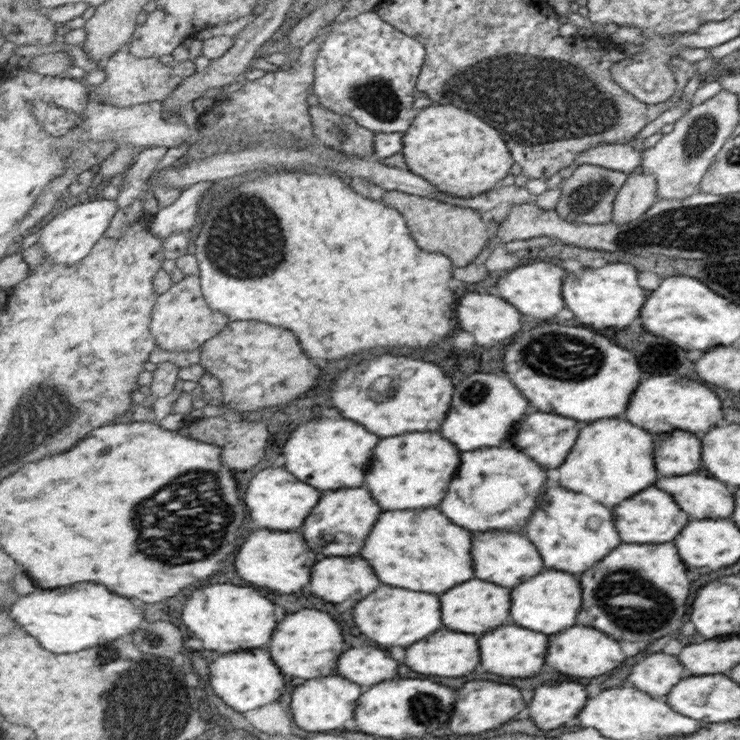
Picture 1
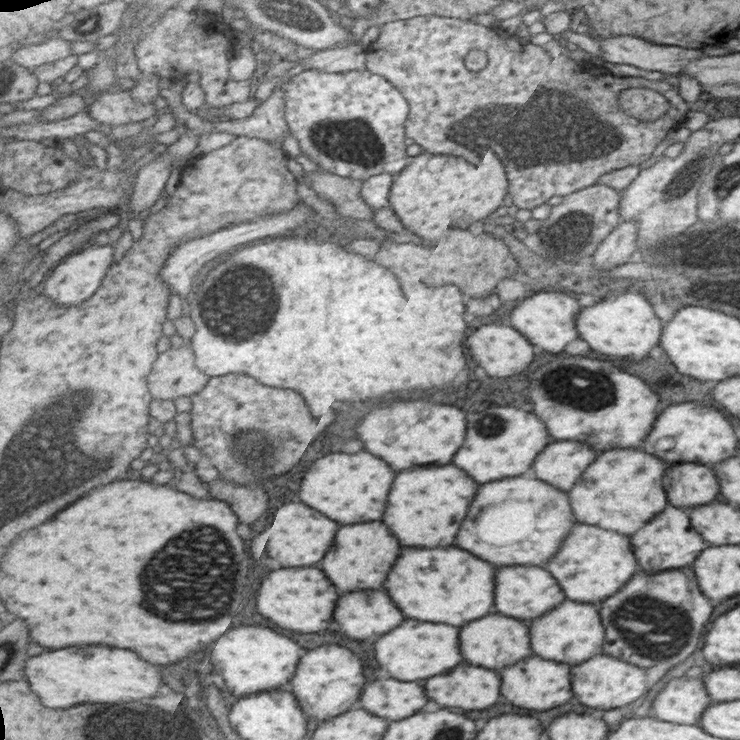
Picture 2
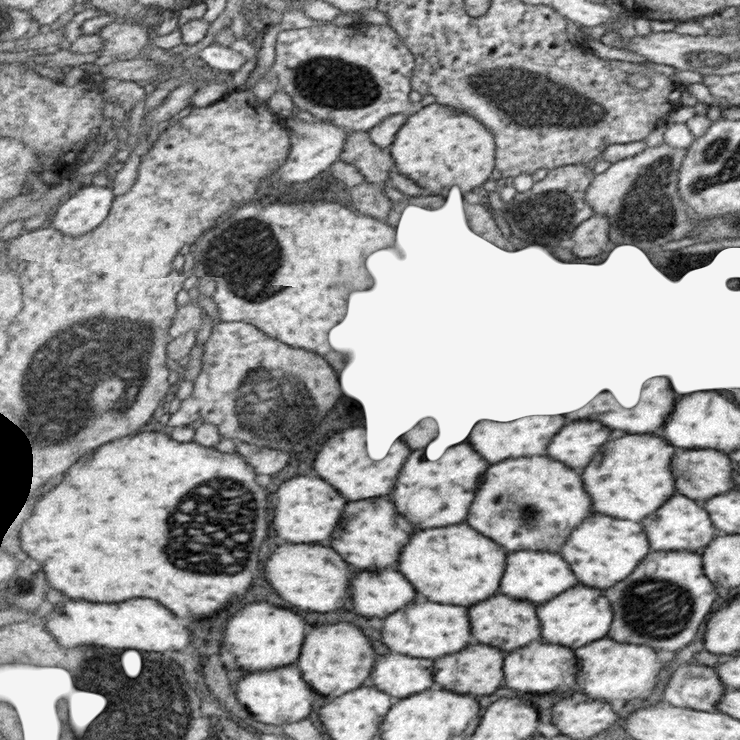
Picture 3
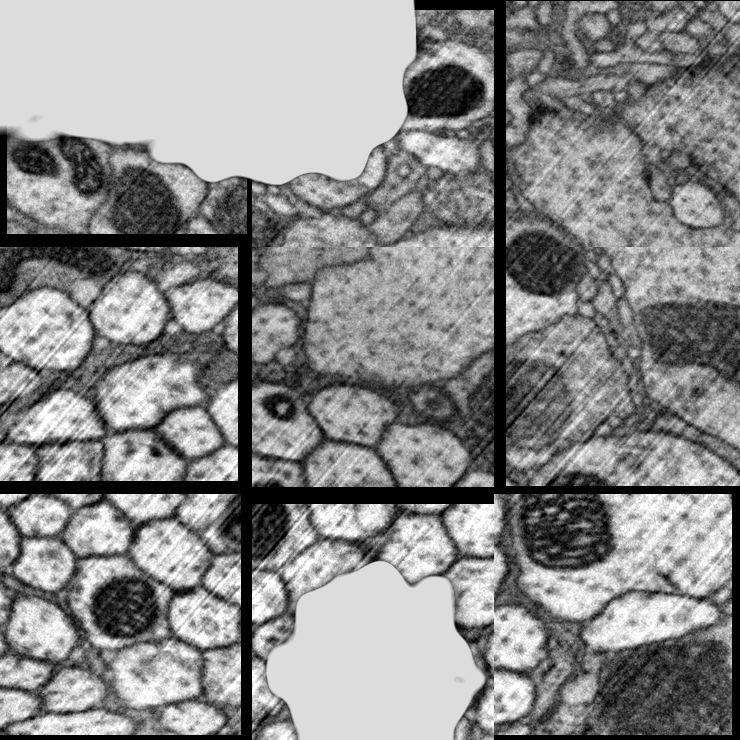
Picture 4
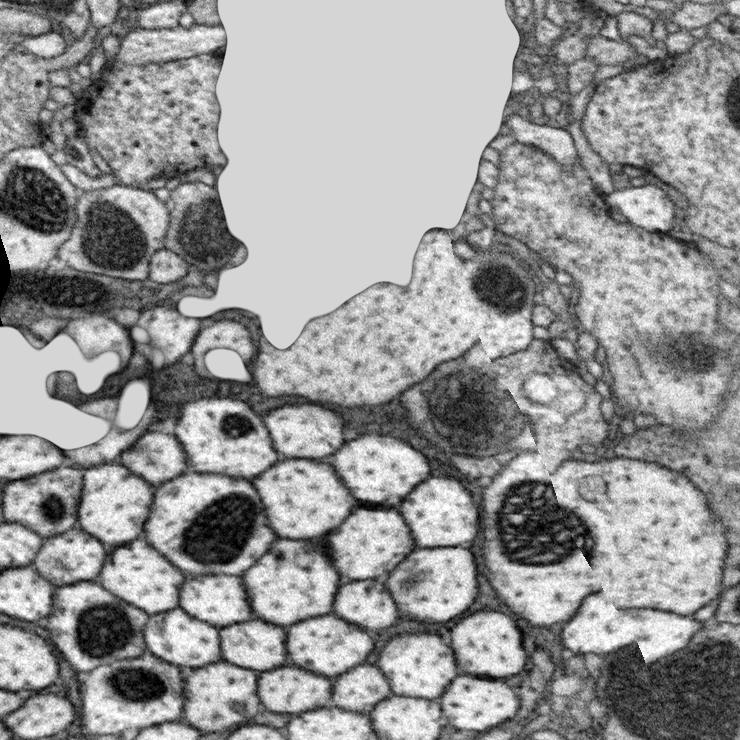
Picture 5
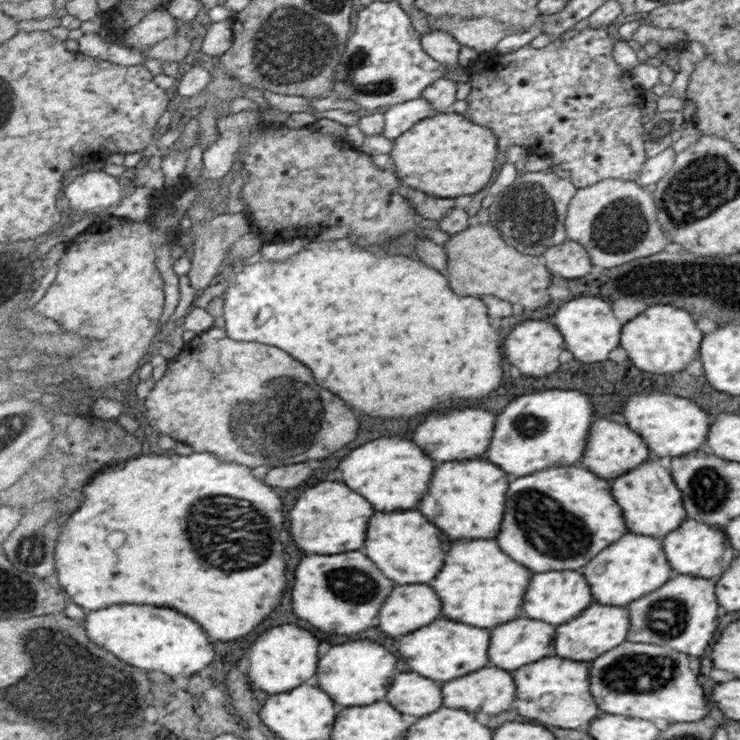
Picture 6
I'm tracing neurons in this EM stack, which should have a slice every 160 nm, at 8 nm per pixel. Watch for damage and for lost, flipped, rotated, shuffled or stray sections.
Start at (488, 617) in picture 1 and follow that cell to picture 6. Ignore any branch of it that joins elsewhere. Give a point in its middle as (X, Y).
(514, 646)

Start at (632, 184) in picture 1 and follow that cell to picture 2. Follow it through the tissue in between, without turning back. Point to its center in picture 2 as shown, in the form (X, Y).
(617, 249)

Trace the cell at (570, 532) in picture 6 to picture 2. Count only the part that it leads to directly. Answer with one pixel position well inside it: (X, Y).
(522, 522)

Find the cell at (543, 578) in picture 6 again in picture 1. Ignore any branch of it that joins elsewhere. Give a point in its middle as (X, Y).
(509, 559)

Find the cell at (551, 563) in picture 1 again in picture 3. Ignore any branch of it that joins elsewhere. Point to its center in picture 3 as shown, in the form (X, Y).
(606, 551)

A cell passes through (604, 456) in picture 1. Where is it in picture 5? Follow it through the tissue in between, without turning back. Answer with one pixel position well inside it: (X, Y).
(114, 505)

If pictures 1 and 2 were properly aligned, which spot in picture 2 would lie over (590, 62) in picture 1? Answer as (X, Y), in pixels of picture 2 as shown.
(587, 86)

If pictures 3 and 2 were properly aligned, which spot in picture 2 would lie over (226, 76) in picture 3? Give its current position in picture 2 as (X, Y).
(221, 131)

